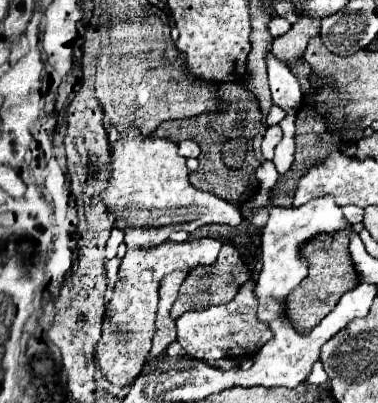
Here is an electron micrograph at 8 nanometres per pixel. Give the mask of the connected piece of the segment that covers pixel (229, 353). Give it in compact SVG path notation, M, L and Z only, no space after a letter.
M246 281L240 285L236 297L226 305L208 307L202 311L188 311L180 319L176 319L178 343L186 349L186 353L200 361L218 361L222 357L238 357L238 355L254 355L270 337L272 331L268 323L256 319L256 299L254 299L254 281Z

